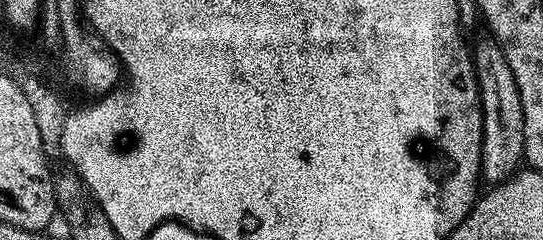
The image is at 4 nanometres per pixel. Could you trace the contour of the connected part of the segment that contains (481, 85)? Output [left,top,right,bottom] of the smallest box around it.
[473,39,524,183]

